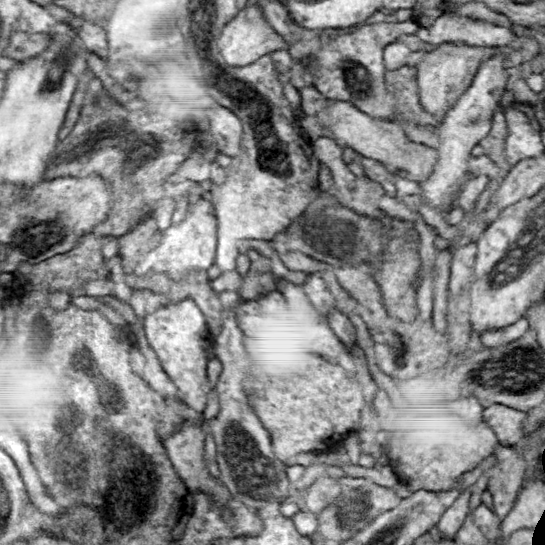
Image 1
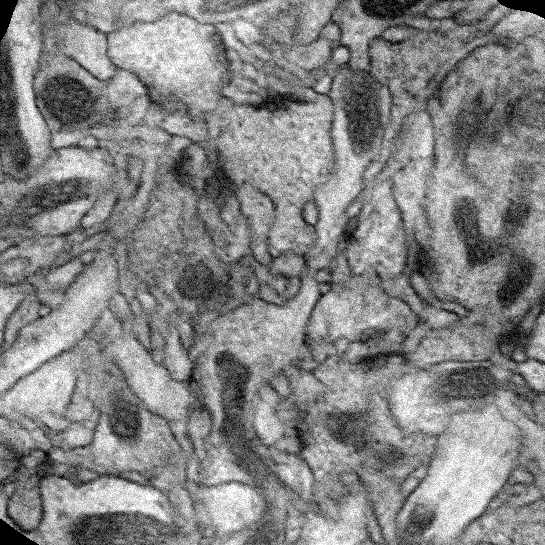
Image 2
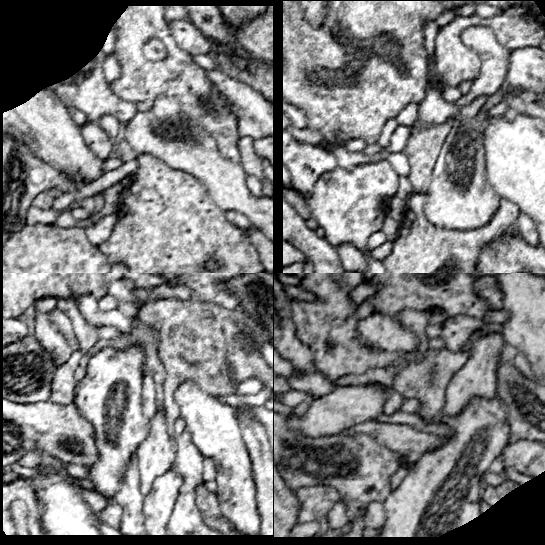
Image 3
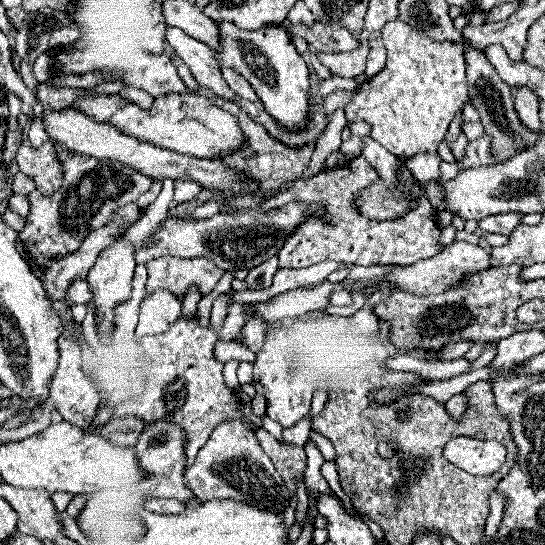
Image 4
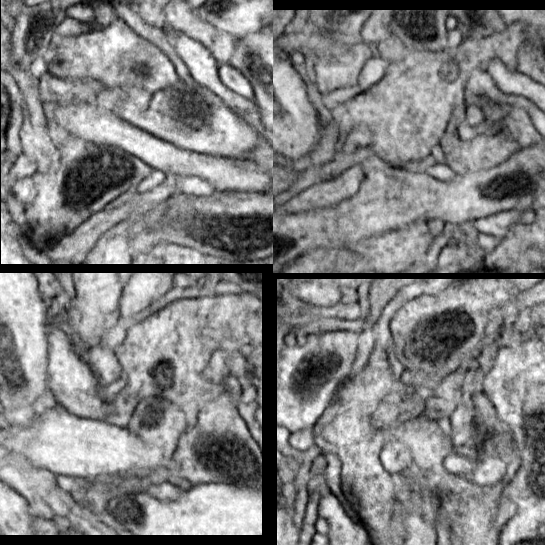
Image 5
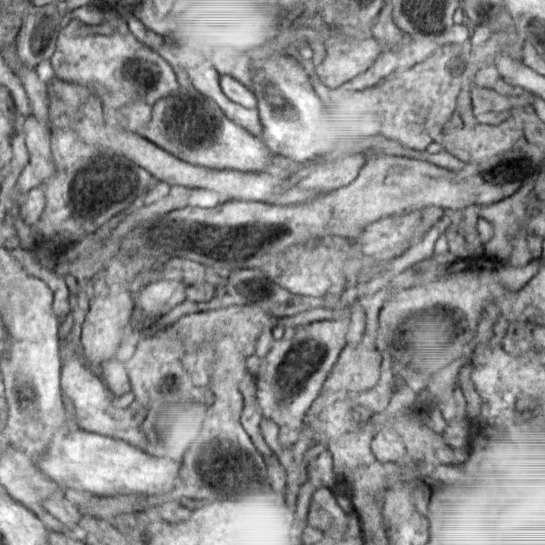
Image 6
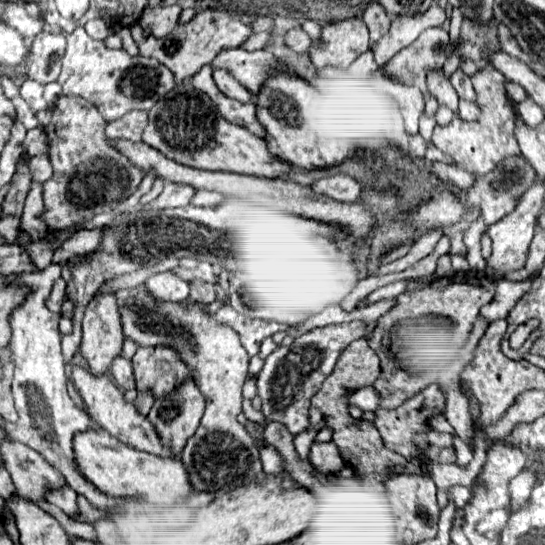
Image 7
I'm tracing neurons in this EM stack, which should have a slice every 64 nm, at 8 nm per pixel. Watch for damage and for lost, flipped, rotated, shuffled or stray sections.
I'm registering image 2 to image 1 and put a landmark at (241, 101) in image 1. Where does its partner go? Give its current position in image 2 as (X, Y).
(247, 446)

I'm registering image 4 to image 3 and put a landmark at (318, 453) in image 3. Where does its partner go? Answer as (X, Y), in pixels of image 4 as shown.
(92, 204)

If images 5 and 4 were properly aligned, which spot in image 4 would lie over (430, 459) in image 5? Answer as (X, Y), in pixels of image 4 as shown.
(428, 450)

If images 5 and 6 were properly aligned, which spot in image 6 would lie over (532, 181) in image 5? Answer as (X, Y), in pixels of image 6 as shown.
(535, 167)

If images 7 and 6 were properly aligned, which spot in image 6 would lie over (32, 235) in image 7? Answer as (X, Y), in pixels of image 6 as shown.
(36, 238)

